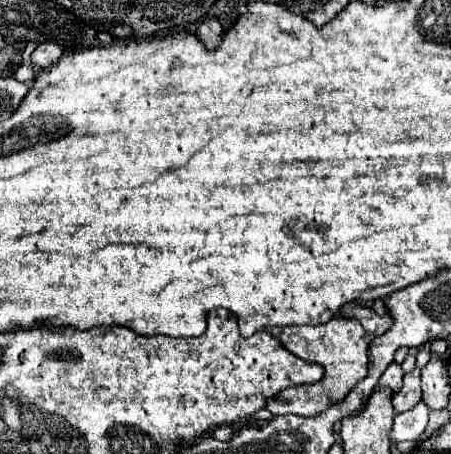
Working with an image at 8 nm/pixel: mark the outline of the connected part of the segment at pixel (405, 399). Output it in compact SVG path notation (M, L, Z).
M413 369L411 373L405 373L403 377L403 387L399 393L393 395L393 409L395 413L405 413L413 409L421 401L421 377L419 369Z

